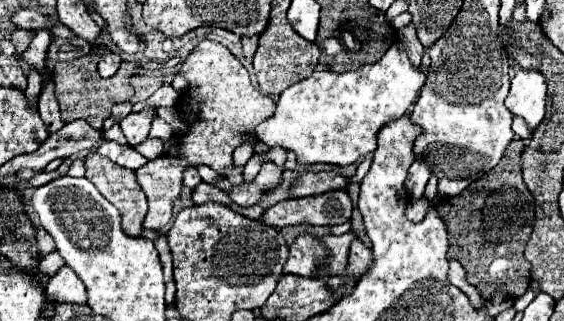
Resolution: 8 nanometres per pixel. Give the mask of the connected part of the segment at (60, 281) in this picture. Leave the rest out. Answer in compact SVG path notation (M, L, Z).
M64 266L56 276L48 278L48 284L44 288L44 296L50 302L84 304L86 302L86 288L84 288L82 280L78 280L74 270Z

